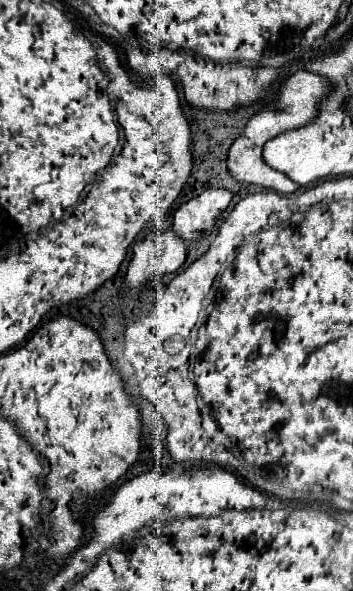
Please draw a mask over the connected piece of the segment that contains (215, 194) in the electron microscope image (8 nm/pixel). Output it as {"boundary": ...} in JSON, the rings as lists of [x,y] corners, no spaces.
{"boundary":[[[207,188],[199,196],[185,202],[177,212],[173,220],[175,232],[183,240],[199,240],[193,238],[193,232],[211,232],[217,218],[225,212],[229,206],[229,200],[233,198],[233,192],[227,188]]]}

